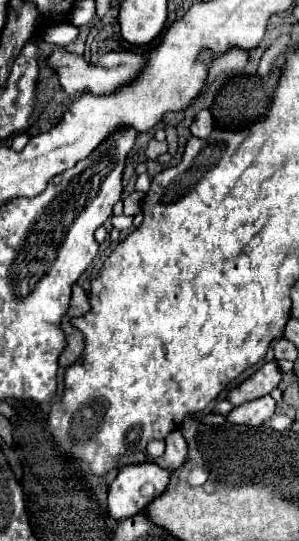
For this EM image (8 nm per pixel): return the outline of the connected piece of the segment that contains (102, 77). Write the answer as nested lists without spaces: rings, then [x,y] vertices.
[[[55,49],[47,57],[47,65],[51,69],[55,69],[55,73],[59,75],[59,83],[67,91],[69,97],[75,97],[85,91],[91,91],[97,95],[101,95],[105,91],[115,91],[115,87],[123,87],[123,85],[127,85],[127,81],[131,81],[135,75],[139,75],[139,71],[143,69],[143,63],[145,63],[145,55],[137,55],[131,51],[109,51],[101,57],[99,65],[85,63],[85,59],[81,55],[71,53],[67,49]]]

